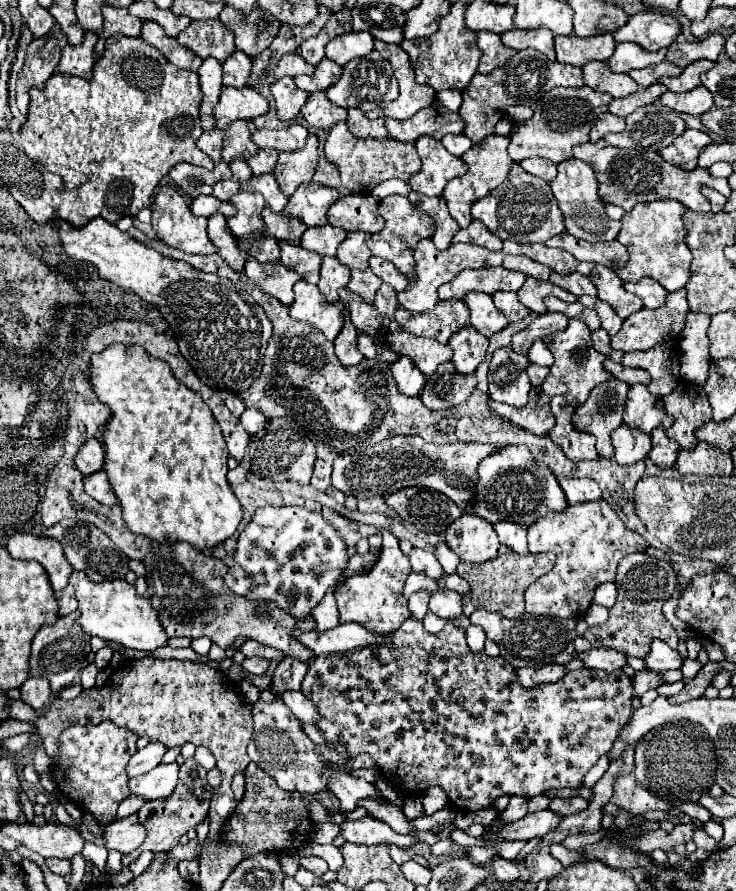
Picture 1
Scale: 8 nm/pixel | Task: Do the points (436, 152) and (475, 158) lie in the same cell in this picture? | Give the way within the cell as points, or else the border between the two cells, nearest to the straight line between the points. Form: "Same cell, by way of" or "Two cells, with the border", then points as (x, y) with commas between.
Two cells, with the border (442, 196), (448, 181), (462, 177), (468, 171), (468, 166), (462, 158)

